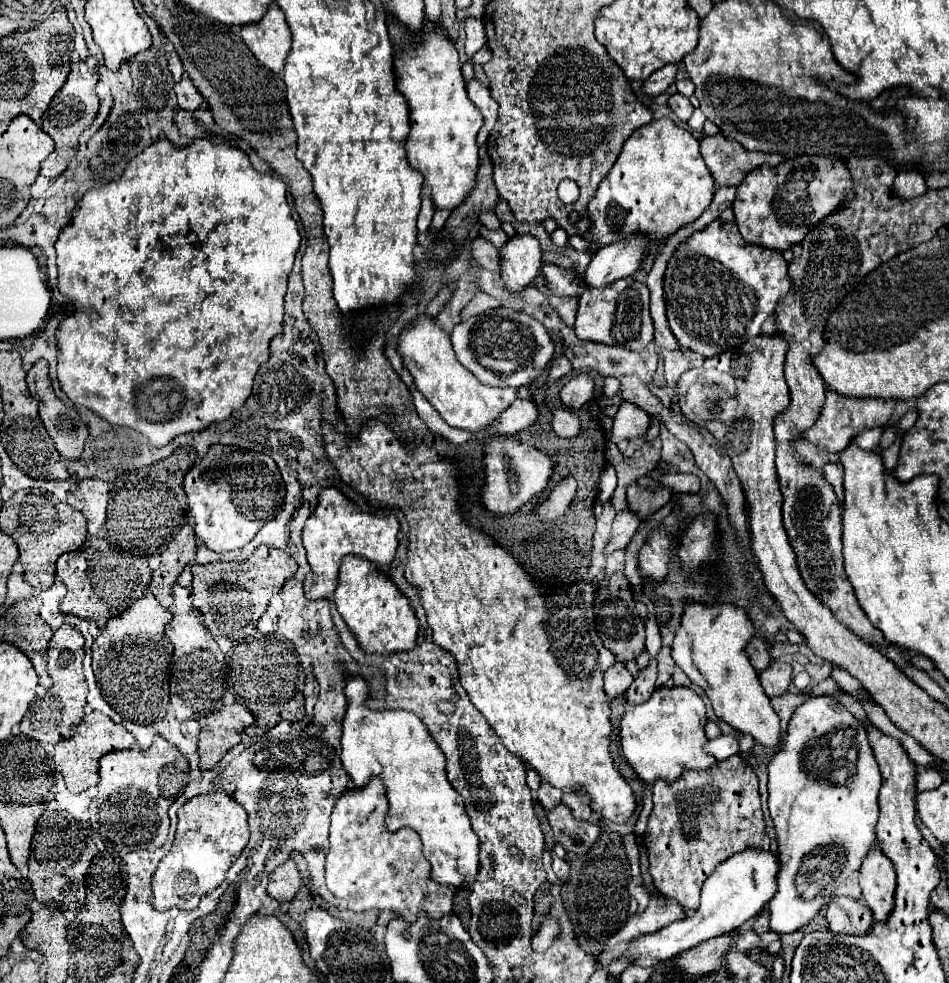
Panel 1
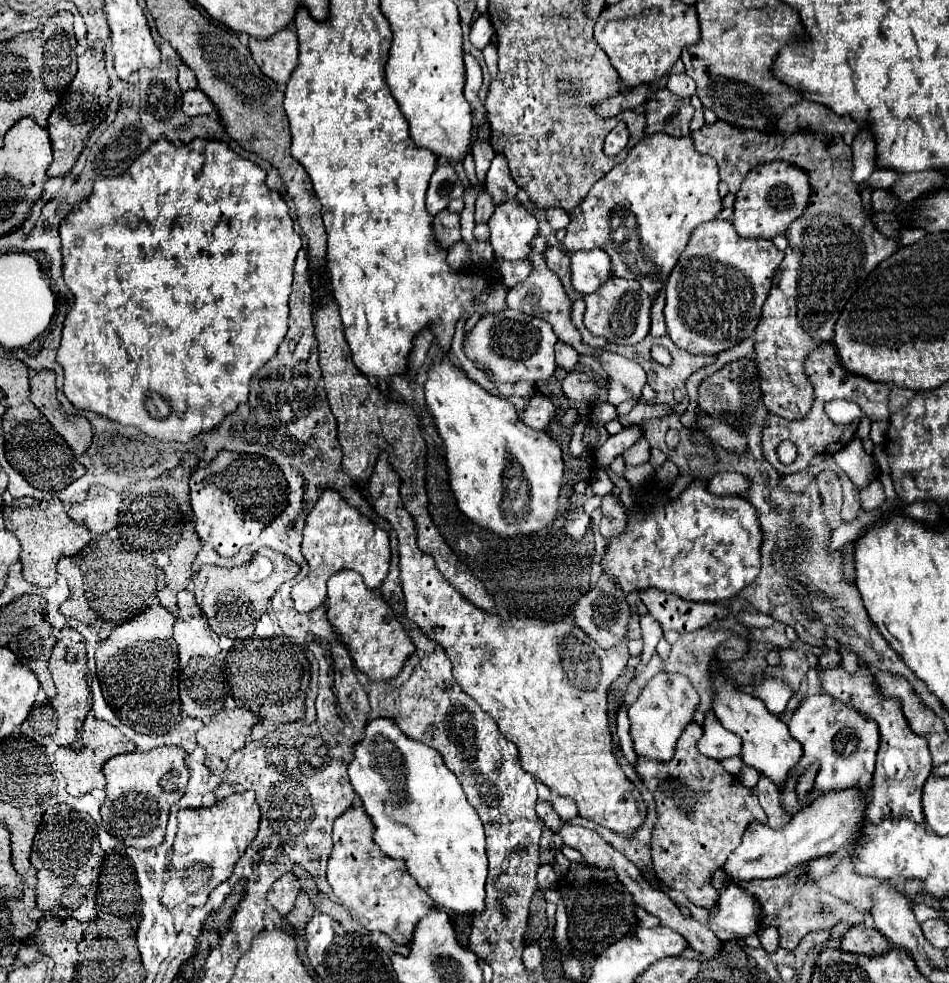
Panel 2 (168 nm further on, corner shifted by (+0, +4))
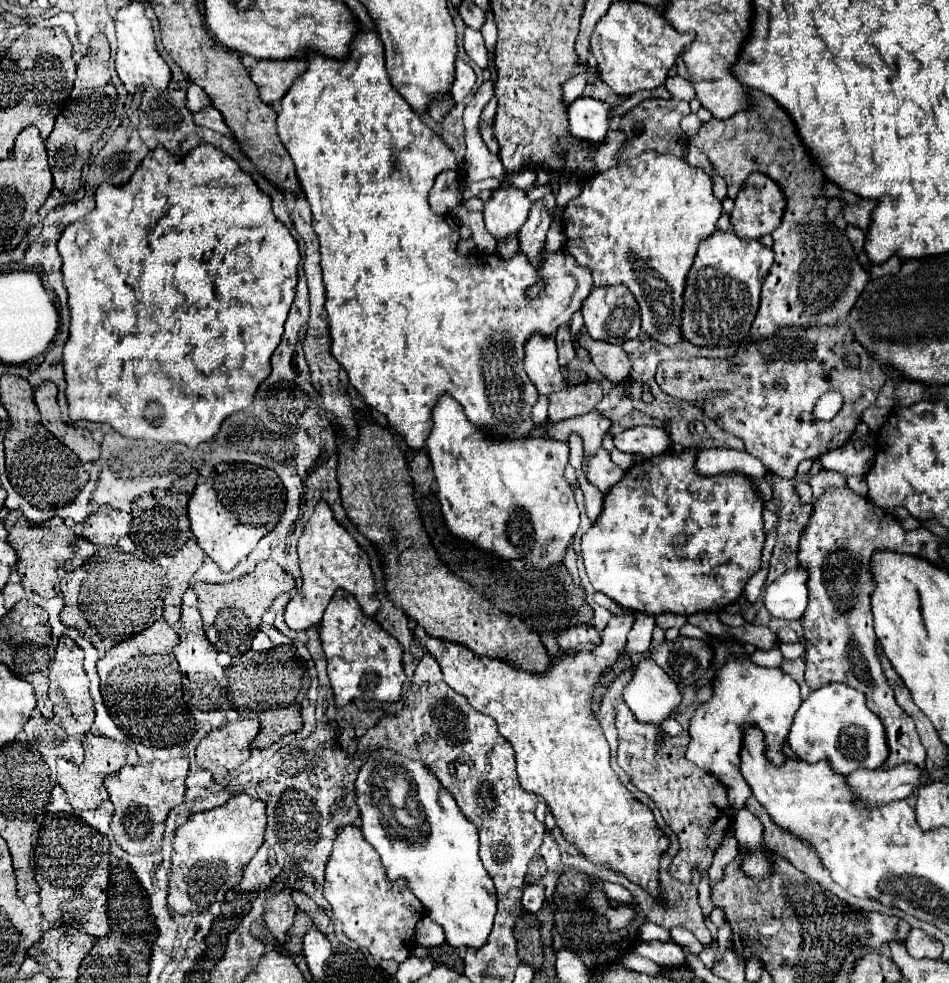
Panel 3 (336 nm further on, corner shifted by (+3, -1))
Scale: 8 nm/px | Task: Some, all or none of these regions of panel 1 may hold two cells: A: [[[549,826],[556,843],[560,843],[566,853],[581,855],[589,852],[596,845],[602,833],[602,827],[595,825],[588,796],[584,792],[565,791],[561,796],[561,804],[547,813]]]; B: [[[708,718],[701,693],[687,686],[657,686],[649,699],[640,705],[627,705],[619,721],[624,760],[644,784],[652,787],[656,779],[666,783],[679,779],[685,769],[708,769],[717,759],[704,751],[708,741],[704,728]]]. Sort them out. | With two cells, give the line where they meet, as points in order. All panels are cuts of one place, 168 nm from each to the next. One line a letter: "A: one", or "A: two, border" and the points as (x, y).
A: two, border (561, 804), (575, 818), (592, 820)
B: one

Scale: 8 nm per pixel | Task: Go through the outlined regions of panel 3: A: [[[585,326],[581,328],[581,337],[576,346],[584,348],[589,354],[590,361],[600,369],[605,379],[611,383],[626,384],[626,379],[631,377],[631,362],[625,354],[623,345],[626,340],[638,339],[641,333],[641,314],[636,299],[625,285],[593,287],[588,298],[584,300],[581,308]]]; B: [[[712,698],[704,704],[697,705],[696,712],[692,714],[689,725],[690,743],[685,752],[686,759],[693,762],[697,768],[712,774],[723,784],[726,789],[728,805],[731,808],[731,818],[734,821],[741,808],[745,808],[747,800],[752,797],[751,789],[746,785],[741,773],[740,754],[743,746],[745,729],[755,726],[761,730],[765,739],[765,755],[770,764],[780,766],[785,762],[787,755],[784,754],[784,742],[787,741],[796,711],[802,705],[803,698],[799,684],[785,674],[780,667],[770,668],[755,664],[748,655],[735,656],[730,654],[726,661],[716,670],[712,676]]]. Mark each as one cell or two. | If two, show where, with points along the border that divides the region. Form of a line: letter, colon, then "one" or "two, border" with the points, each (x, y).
A: two, border (584, 326), (586, 332), (593, 339), (620, 345)
B: one

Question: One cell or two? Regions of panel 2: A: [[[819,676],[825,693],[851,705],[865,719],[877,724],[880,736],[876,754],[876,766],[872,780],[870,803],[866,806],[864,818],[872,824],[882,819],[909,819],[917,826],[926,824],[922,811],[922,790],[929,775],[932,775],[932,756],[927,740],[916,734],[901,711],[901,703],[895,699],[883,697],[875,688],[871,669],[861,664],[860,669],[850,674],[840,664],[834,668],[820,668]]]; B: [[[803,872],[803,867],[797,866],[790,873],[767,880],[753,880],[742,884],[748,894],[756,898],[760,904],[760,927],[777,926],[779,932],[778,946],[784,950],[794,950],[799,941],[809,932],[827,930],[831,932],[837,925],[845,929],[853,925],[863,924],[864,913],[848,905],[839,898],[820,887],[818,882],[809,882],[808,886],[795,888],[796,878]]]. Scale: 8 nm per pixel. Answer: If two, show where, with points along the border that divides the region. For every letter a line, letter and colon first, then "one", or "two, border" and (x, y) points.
A: one
B: one

